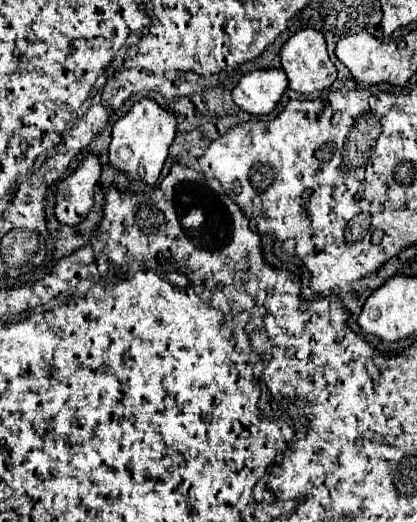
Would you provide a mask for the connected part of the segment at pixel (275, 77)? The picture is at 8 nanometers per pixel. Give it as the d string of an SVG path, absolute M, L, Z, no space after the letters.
M254 70L240 78L236 88L232 90L232 98L244 112L266 116L276 108L286 88L288 80L282 70Z

